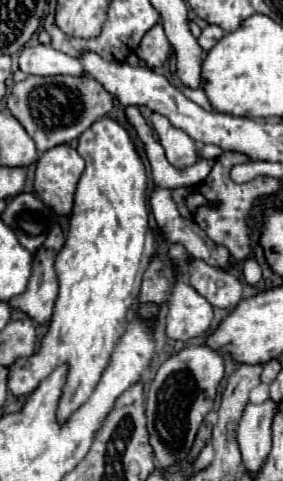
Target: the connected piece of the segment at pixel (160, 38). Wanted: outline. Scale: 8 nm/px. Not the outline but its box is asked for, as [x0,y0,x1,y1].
[135,23,171,69]

